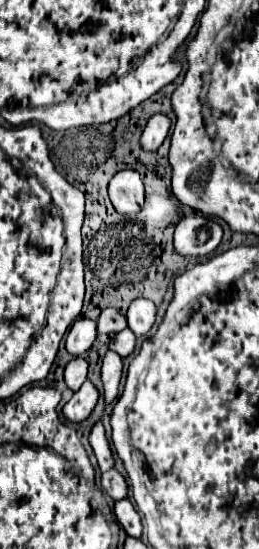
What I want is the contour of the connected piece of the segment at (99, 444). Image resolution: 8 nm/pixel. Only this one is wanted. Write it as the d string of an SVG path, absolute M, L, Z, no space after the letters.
M97 421L97 423L91 427L89 445L93 447L93 453L95 453L95 457L97 457L99 469L101 469L101 471L111 469L111 467L113 467L113 457L111 457L109 441L107 441L107 437L105 437L105 429L103 429L101 421Z

